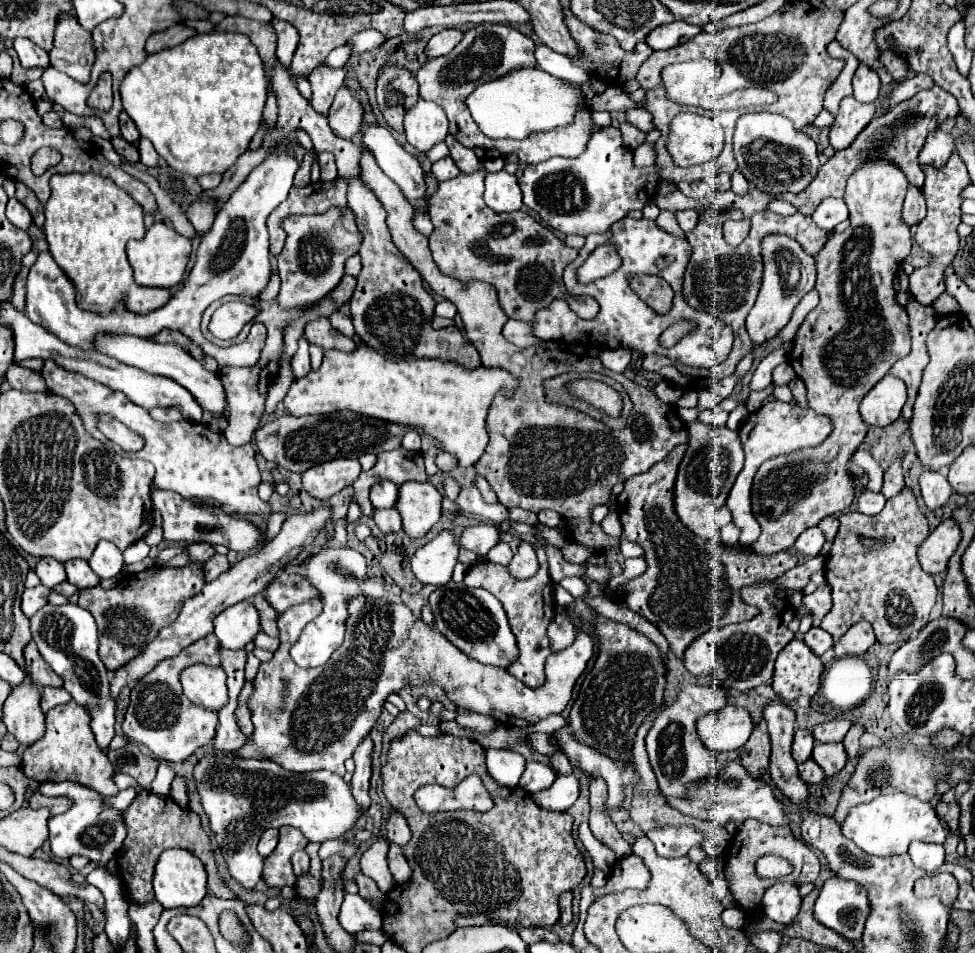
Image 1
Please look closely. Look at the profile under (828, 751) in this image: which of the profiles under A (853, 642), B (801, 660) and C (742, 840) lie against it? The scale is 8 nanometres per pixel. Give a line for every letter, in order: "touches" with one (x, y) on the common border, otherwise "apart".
A: apart
B: apart
C: apart

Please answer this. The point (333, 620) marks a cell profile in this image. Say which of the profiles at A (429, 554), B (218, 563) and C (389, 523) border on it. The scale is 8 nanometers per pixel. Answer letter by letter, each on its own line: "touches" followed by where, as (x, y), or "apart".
A: apart
B: apart
C: apart

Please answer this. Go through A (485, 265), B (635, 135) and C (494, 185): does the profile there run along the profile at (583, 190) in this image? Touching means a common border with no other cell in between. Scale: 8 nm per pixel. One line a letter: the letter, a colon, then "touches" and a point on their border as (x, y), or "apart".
A: touches (538, 218)
B: touches (622, 140)
C: touches (522, 194)

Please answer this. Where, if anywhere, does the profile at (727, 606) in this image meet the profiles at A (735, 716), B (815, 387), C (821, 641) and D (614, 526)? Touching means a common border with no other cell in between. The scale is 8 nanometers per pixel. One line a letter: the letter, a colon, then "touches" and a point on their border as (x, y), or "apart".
A: apart
B: touches (767, 553)
C: apart
D: touches (620, 523)

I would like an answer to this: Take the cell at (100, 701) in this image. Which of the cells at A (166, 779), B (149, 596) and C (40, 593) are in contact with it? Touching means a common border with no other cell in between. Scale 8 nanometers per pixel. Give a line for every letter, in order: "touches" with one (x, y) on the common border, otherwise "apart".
A: apart
B: touches (98, 636)
C: touches (38, 610)

